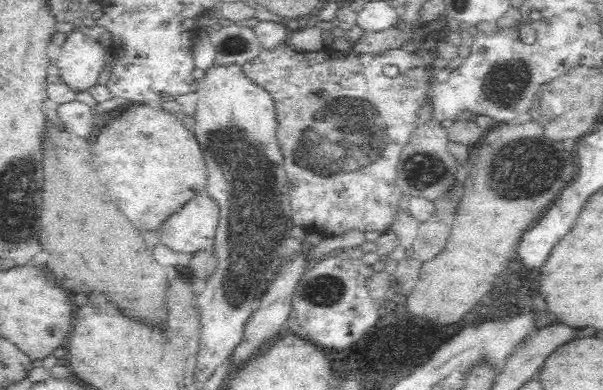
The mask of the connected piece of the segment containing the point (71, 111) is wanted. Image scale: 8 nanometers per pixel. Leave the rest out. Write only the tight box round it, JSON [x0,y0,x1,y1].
[57,99,94,137]

